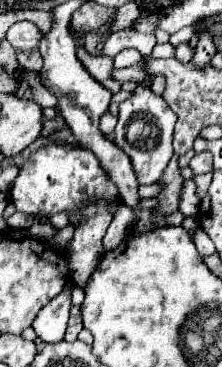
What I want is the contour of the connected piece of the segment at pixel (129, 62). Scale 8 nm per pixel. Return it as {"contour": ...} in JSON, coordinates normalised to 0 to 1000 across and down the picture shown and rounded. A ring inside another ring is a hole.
{"contour":[[[545,136],[518,153],[518,185],[572,185],[626,169],[626,142],[617,136]]]}

